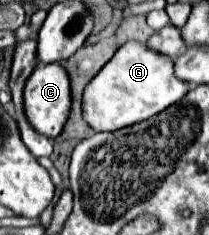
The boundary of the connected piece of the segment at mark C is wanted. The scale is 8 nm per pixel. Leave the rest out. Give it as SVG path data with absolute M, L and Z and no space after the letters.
M59 62L37 66L25 84L23 102L25 102L27 120L31 122L31 126L37 132L45 134L47 138L57 138L63 132L63 126L67 124L69 112L71 112L71 78L67 70Z

